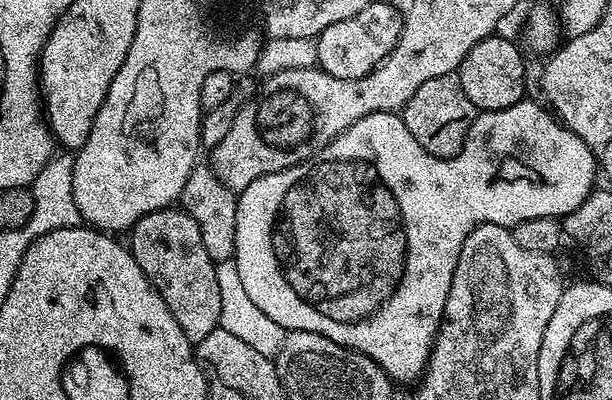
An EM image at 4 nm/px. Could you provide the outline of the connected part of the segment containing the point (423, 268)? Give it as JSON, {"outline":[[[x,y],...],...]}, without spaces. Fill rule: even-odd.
{"outline":[[[523,97],[519,103],[508,109],[499,111],[479,111],[472,121],[472,129],[468,129],[468,137],[458,155],[450,159],[441,159],[428,153],[408,133],[408,125],[404,125],[401,114],[393,111],[372,113],[368,117],[360,117],[344,133],[340,133],[320,153],[320,157],[307,159],[305,163],[297,163],[295,167],[284,169],[280,173],[268,173],[248,189],[238,195],[236,209],[236,249],[233,261],[238,266],[240,281],[248,297],[252,297],[255,305],[276,325],[288,331],[307,331],[320,333],[332,341],[351,347],[354,351],[364,353],[372,361],[376,361],[389,375],[395,384],[413,384],[421,380],[422,372],[430,359],[430,348],[442,324],[444,305],[448,301],[448,293],[452,289],[452,277],[456,273],[456,265],[460,257],[460,249],[464,241],[485,223],[495,223],[501,227],[513,228],[520,221],[528,221],[532,217],[565,217],[580,209],[591,191],[595,190],[596,151],[589,147],[576,133],[572,133],[541,102],[533,103],[530,97]]]}

